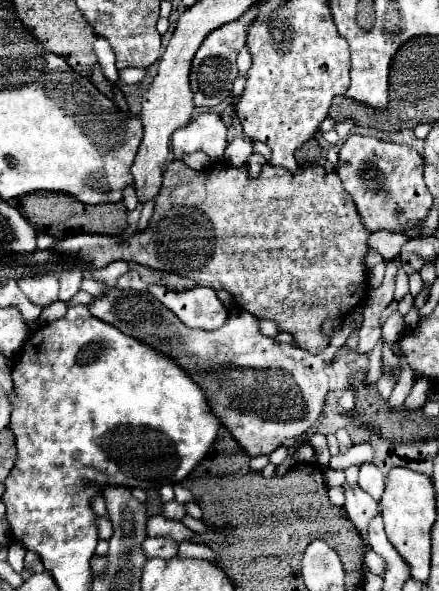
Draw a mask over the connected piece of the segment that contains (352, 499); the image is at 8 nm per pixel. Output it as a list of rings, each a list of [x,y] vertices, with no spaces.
[[[345,484],[345,506],[343,508],[345,508],[349,520],[353,522],[355,530],[359,532],[359,536],[367,544],[369,524],[379,514],[377,502],[365,490],[361,490],[359,486],[347,486]]]

